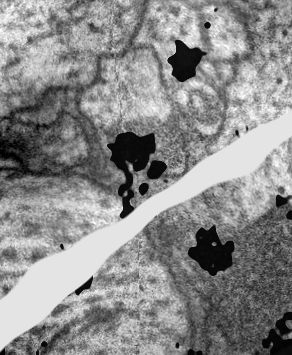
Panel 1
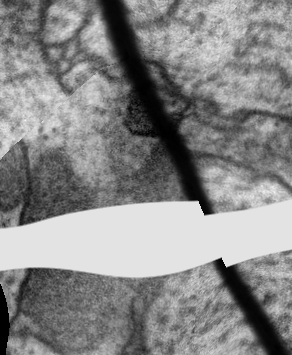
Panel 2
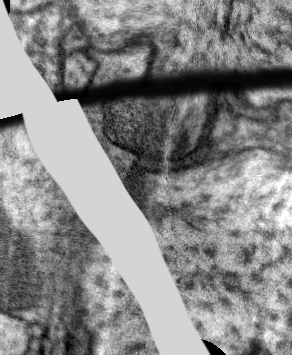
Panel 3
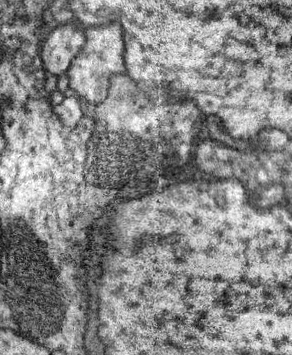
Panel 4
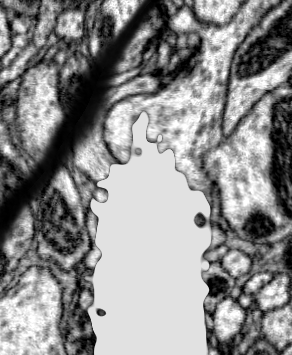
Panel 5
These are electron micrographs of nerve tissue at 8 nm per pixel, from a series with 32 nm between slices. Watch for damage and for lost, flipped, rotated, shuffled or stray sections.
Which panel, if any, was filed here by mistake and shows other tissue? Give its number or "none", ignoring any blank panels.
5

